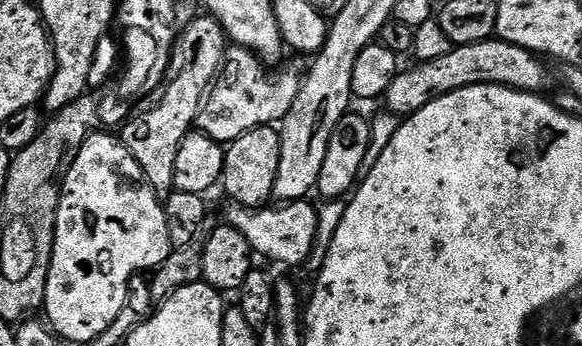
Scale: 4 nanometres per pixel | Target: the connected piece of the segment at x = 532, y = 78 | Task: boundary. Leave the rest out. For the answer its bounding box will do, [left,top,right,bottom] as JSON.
[385,36,551,116]

